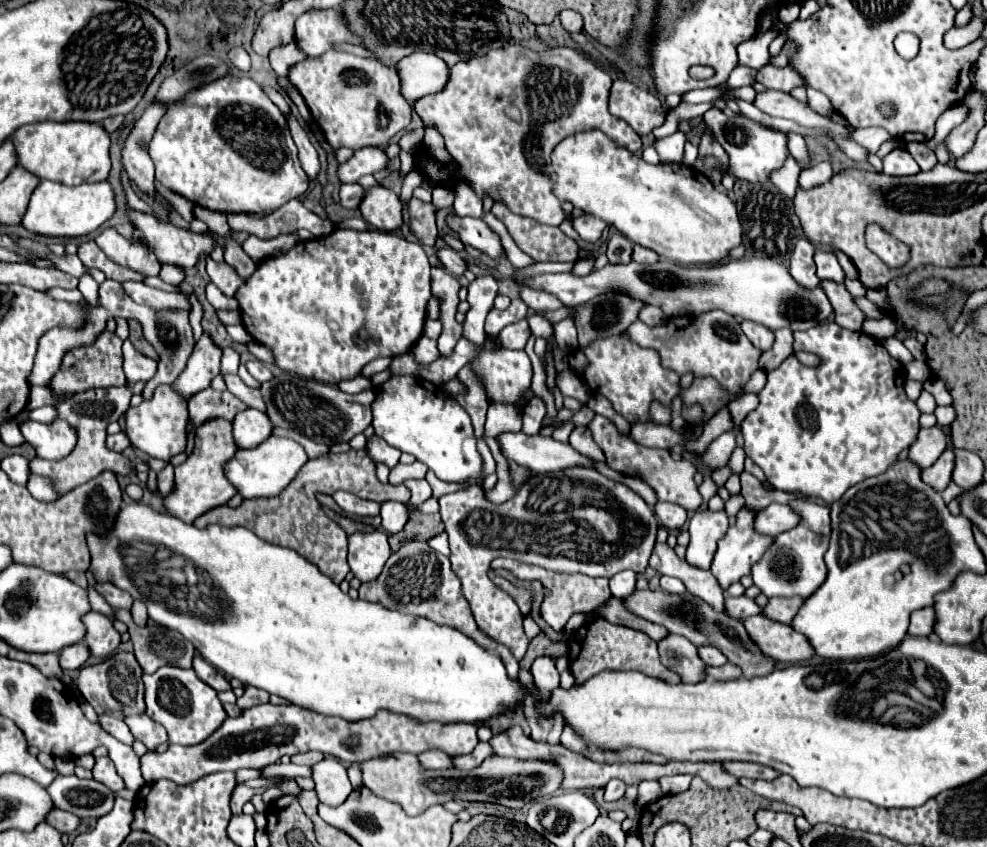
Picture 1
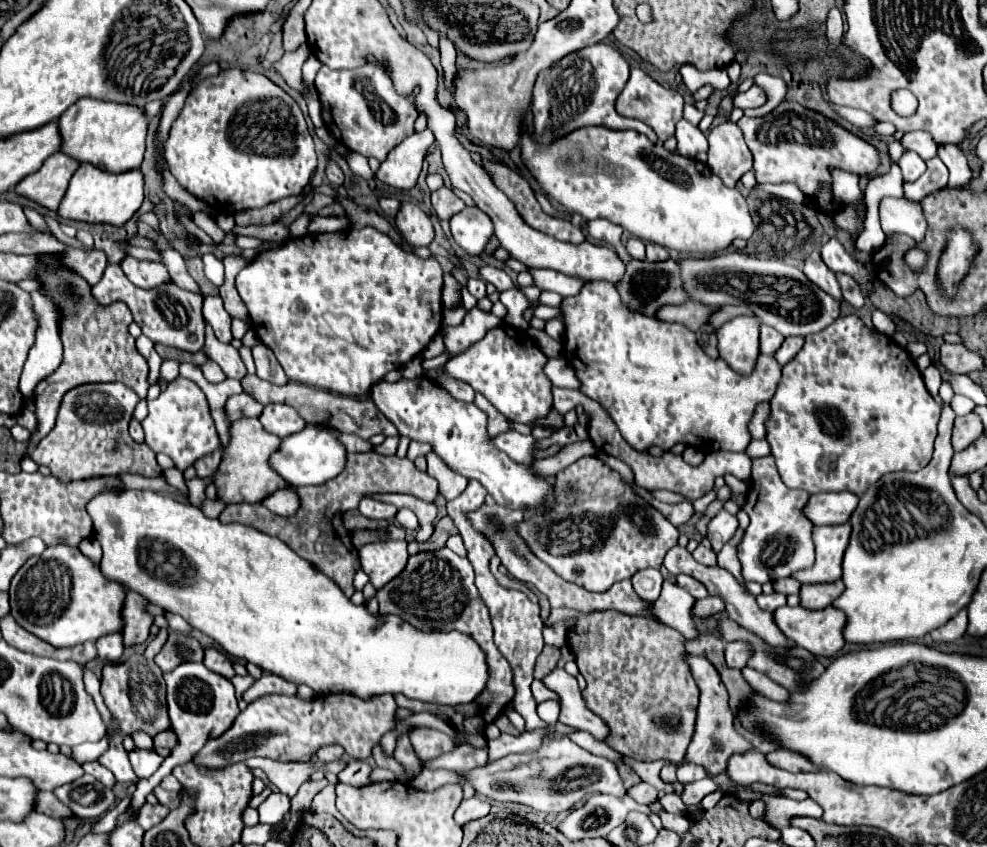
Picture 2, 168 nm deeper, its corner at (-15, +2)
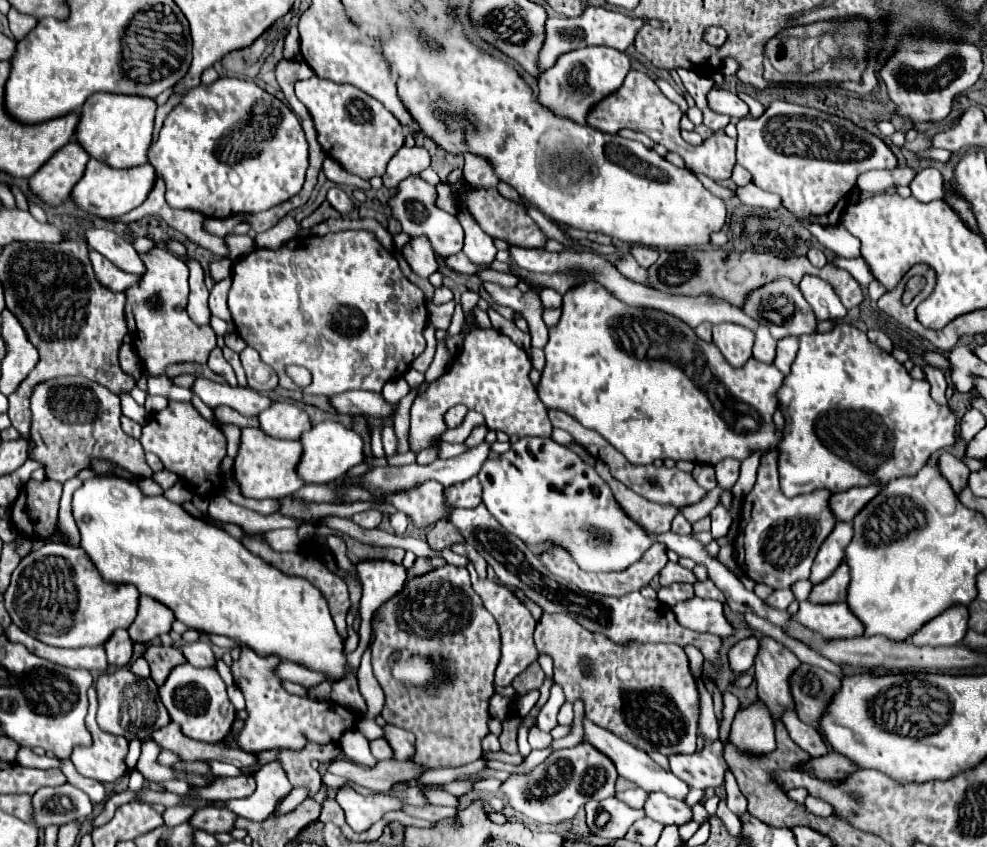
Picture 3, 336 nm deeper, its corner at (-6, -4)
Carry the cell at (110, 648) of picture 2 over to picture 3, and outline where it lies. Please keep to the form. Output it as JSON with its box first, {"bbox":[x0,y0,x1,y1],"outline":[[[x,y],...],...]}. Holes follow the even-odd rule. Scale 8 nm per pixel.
{"bbox":[104,630,134,666],"outline":[[[128,630],[114,632],[114,636],[110,636],[110,640],[104,644],[104,648],[108,652],[110,666],[126,666],[134,654],[134,642],[132,642]]]}

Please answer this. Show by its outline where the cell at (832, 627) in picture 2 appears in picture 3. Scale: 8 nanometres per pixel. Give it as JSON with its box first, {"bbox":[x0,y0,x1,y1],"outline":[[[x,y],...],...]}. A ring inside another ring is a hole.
{"bbox":[794,600,864,638],"outline":[[[804,600],[800,602],[800,610],[794,620],[806,624],[806,628],[810,626],[814,632],[820,632],[826,638],[858,636],[864,632],[864,624],[854,616],[846,602],[812,604],[810,600]]]}

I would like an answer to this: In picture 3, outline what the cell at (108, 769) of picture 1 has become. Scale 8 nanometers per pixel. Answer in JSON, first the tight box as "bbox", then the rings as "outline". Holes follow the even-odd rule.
{"bbox":[70,686,128,782],"outline":[[[92,686],[88,690],[88,716],[86,716],[86,728],[92,734],[90,746],[74,746],[70,760],[74,768],[86,776],[94,778],[98,782],[116,782],[126,770],[126,754],[128,754],[128,740],[124,736],[114,736],[110,732],[104,732],[96,722],[98,712],[98,696],[96,688]]]}

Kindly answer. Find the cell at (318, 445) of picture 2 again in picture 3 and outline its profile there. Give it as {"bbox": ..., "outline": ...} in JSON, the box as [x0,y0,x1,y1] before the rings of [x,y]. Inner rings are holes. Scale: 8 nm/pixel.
{"bbox":[298,420,364,484],"outline":[[[324,420],[312,430],[304,432],[300,442],[304,444],[304,454],[298,464],[298,474],[302,480],[310,484],[326,484],[330,480],[342,478],[350,468],[364,462],[364,440],[360,434],[356,434],[352,428],[346,428],[344,424],[336,420]]]}

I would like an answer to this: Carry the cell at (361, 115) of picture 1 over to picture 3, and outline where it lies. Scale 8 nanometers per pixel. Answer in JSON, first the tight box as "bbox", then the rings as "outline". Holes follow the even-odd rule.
{"bbox":[296,76,404,180],"outline":[[[312,76],[296,82],[296,96],[314,120],[322,150],[350,174],[364,180],[382,176],[390,158],[404,146],[402,124],[378,100],[350,84],[336,84],[332,80]]]}

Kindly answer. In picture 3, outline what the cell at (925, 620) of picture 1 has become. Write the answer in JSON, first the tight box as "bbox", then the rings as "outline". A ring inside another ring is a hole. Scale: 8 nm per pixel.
{"bbox":[910,604,968,646],"outline":[[[954,604],[946,608],[942,614],[934,616],[920,630],[910,636],[912,644],[924,646],[956,646],[964,638],[968,628],[968,608],[962,604]]]}

